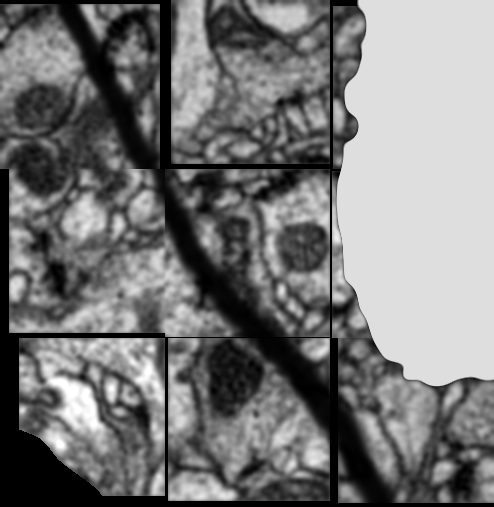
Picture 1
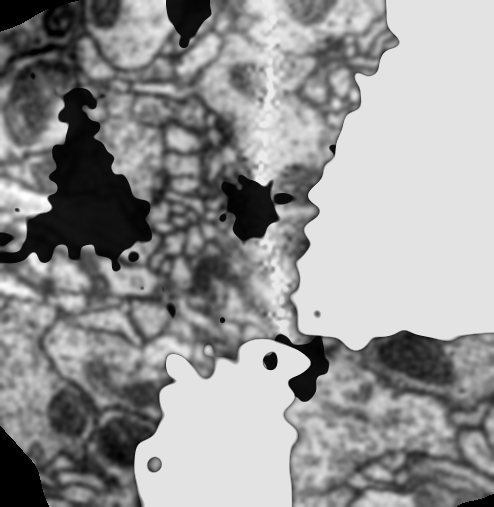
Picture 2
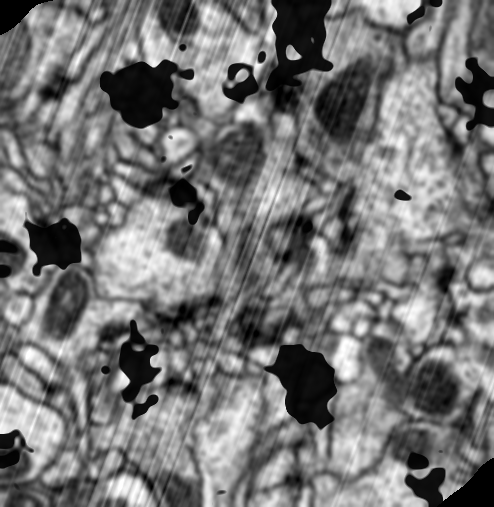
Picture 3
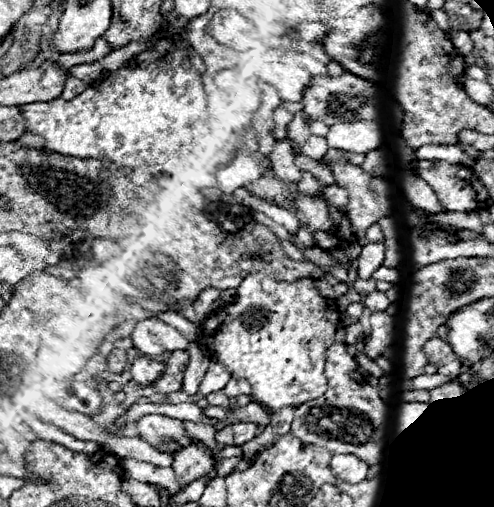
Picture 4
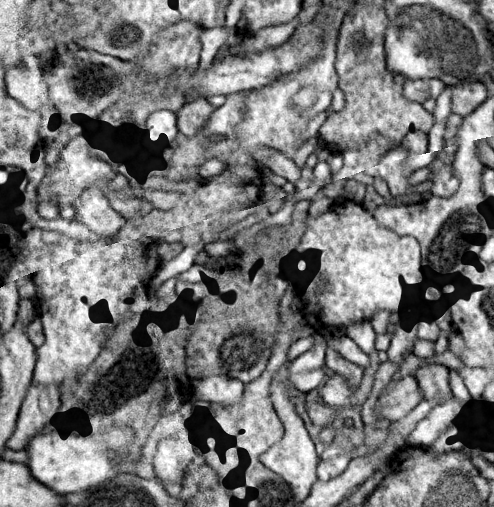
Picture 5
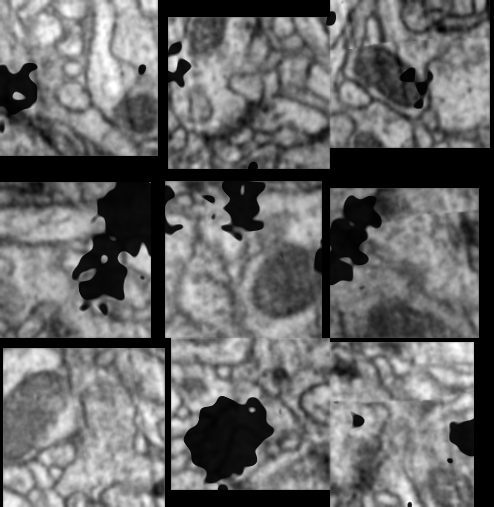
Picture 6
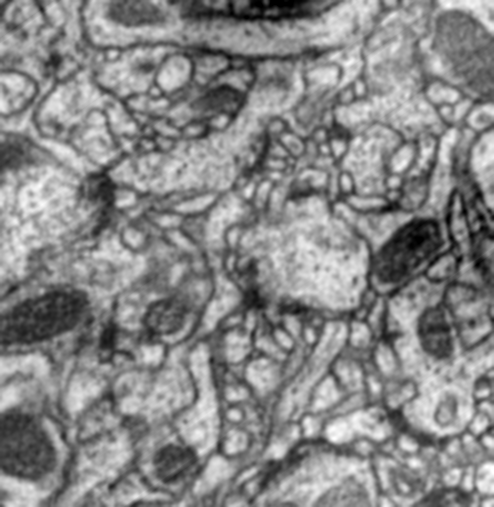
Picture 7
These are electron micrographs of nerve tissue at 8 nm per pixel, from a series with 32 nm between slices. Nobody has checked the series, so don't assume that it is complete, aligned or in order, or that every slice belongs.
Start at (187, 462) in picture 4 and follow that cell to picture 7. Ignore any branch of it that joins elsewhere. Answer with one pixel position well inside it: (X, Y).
(348, 367)

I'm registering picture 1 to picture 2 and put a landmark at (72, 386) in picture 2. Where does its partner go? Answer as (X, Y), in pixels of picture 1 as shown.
(71, 100)

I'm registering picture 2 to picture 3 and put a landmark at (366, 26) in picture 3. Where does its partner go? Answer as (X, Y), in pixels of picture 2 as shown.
(493, 391)

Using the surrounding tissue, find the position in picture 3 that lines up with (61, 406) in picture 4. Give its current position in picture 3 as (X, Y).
(116, 53)

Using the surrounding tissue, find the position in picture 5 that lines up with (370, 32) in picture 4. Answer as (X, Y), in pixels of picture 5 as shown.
(67, 82)

